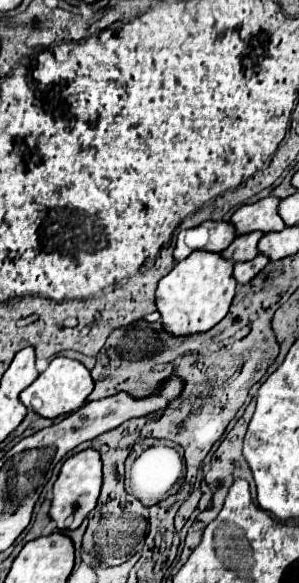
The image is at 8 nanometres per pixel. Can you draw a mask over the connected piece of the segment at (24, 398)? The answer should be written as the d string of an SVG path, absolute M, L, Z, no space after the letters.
M55 357L49 363L49 367L43 373L39 373L39 377L21 393L21 403L27 409L33 409L35 413L39 413L41 417L53 419L53 417L77 411L85 403L85 399L91 391L93 391L93 379L85 365L81 365L75 359Z

